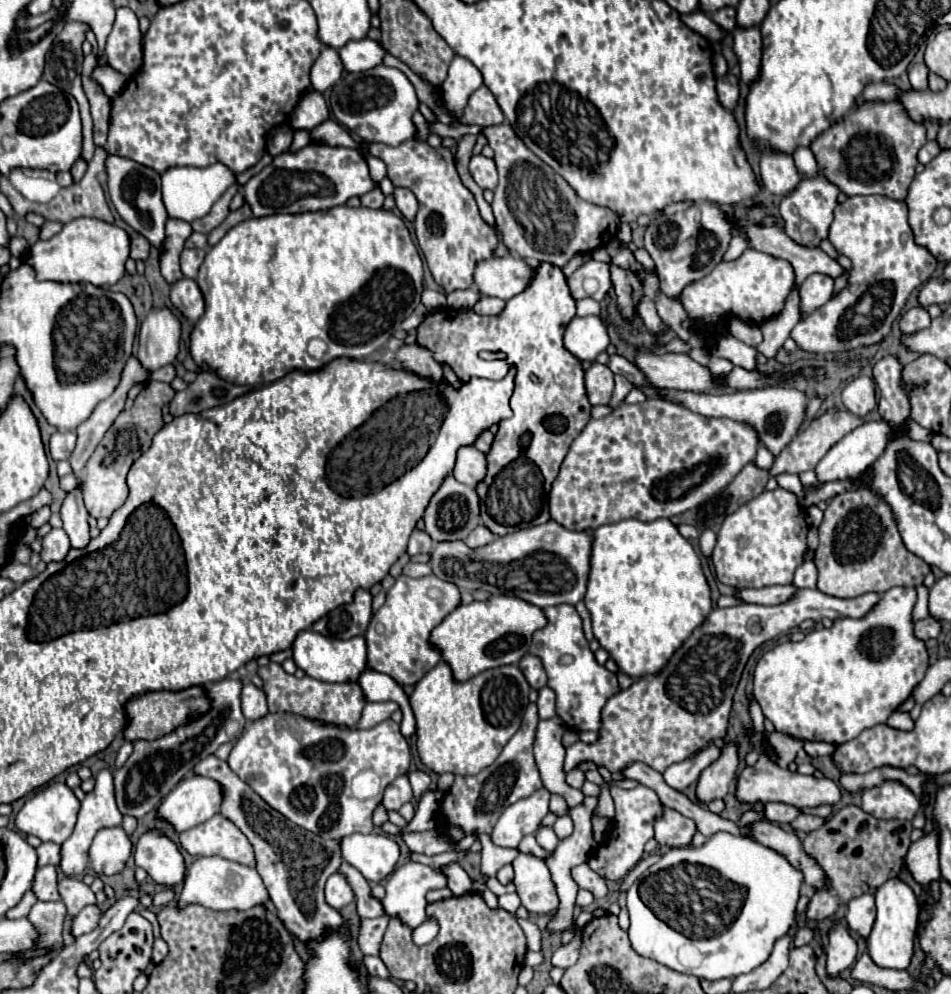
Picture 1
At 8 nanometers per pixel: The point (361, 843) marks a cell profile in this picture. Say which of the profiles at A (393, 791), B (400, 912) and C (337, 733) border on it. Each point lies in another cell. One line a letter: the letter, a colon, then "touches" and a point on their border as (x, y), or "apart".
A: apart
B: touches (388, 876)
C: touches (357, 832)

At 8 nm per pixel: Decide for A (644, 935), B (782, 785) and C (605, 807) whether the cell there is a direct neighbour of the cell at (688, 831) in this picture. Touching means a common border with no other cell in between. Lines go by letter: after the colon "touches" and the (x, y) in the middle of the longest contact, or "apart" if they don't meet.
A: touches (676, 846)
B: apart
C: apart

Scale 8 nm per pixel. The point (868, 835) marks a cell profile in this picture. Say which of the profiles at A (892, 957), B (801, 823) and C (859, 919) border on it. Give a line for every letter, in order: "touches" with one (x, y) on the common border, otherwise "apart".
A: touches (884, 882)
B: touches (816, 828)
C: touches (858, 896)

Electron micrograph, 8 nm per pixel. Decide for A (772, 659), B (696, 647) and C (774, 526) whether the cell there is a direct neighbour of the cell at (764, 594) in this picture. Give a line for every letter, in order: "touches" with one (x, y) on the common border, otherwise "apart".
A: apart
B: touches (774, 604)
C: touches (764, 586)

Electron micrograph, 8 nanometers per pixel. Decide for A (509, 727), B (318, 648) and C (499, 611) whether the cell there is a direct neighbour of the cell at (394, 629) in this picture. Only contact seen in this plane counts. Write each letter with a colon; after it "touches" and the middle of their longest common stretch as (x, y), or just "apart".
A: touches (425, 673)
B: touches (366, 651)
C: touches (436, 626)

